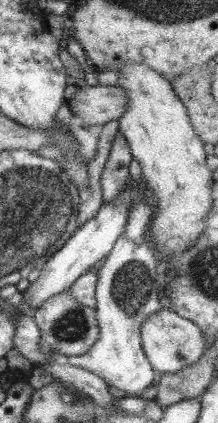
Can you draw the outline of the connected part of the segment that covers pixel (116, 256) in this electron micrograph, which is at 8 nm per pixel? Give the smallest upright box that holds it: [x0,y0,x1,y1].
[67,200,164,397]

